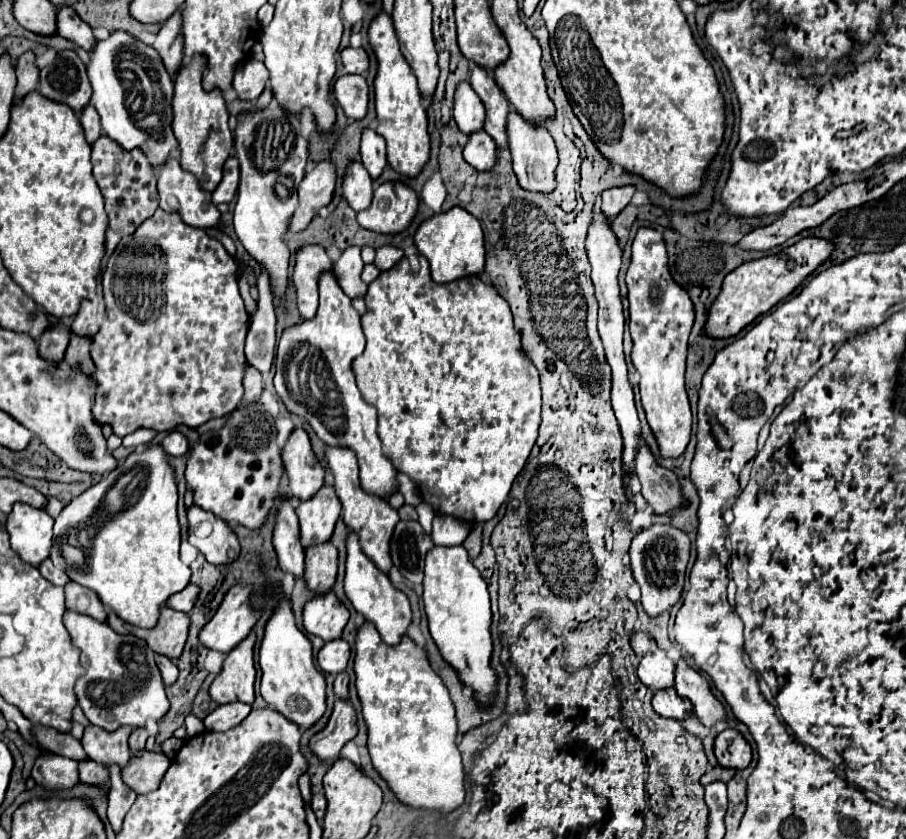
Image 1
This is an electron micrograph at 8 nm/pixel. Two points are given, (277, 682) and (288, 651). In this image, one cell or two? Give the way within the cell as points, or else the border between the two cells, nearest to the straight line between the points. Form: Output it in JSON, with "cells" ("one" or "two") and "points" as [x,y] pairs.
{"cells":"one","points":[[281,666]]}

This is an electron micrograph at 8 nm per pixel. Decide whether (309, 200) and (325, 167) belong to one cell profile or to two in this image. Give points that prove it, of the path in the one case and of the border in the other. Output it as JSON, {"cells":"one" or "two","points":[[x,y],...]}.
{"cells":"one","points":[[311,200],[326,191]]}

